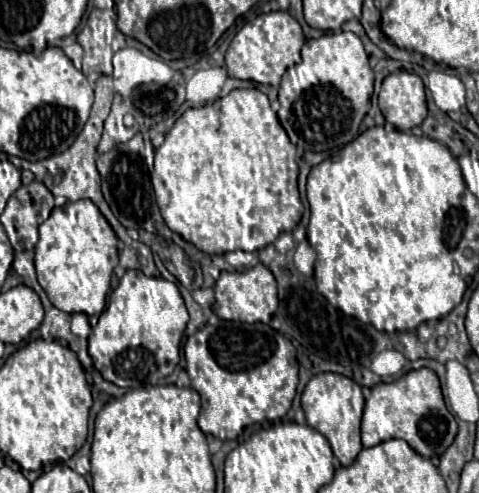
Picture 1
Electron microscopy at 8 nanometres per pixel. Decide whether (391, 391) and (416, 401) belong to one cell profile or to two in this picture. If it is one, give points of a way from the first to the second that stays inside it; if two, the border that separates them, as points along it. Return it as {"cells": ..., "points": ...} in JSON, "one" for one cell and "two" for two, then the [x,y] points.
{"cells":"one","points":[[403,399]]}

